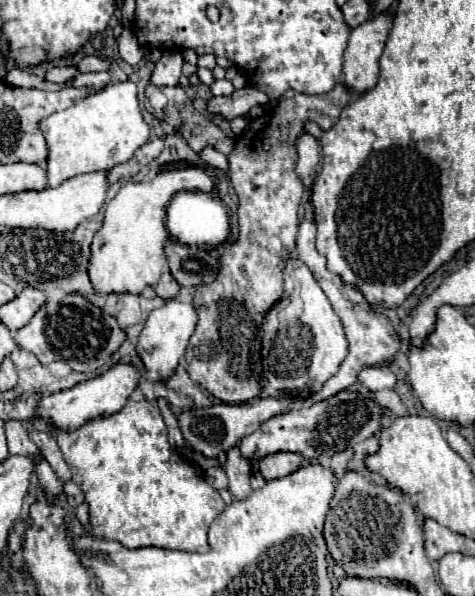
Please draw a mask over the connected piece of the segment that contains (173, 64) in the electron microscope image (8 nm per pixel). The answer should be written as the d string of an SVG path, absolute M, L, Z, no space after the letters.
M164 51L152 71L152 85L178 85L178 79L182 75L182 63L184 59L180 51Z

